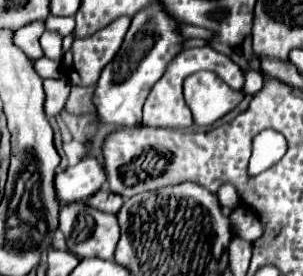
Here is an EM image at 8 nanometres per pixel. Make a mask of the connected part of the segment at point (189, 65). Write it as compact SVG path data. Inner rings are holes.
M190 48L190 50L182 50L180 56L176 56L176 60L172 60L172 64L168 64L164 76L154 84L152 92L148 94L146 98L146 104L144 104L144 126L152 126L152 128L158 128L158 126L178 126L178 128L188 128L194 124L194 118L192 118L192 112L190 108L186 106L184 102L184 96L182 96L182 82L194 74L194 72L200 72L200 70L210 70L210 72L216 72L220 78L224 78L224 82L232 88L232 90L242 90L244 86L244 70L234 64L230 58L222 58L216 50L212 48Z

